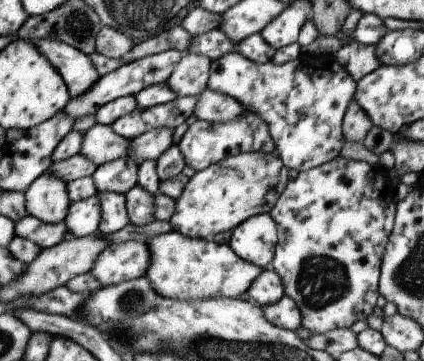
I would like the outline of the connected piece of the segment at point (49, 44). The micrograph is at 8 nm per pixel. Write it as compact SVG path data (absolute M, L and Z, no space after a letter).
M55 39L33 43L64 80L69 99L77 99L98 81L99 76L94 65L81 51Z

